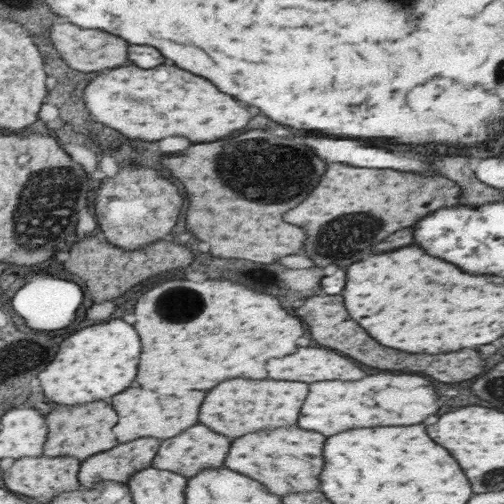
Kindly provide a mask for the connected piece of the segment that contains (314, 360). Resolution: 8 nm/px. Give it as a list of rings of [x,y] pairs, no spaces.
[[[298,348],[298,352],[268,362],[268,376],[274,380],[296,380],[310,384],[317,380],[360,380],[360,370],[352,360],[324,348]]]

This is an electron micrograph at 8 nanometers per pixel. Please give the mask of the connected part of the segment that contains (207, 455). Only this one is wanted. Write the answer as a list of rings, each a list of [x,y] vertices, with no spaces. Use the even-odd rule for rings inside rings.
[[[196,424],[196,426],[188,428],[184,434],[176,436],[174,440],[164,440],[162,446],[159,446],[158,454],[153,458],[154,462],[151,466],[179,473],[188,479],[196,476],[204,468],[222,468],[228,450],[230,450],[230,442],[226,436],[212,432],[208,426]]]

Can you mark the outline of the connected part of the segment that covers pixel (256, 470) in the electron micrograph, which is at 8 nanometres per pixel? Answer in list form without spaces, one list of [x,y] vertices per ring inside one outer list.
[[[298,426],[280,427],[270,432],[252,432],[232,442],[232,456],[228,456],[226,468],[236,468],[236,472],[248,472],[256,480],[268,484],[268,492],[276,496],[286,496],[293,492],[314,492],[320,484],[318,476],[324,466],[322,446],[324,436],[319,432],[300,429]]]

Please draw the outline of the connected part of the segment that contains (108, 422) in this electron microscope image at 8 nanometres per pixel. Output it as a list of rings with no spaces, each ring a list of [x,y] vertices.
[[[90,402],[68,406],[57,404],[47,418],[47,442],[43,449],[46,456],[74,456],[81,462],[91,456],[104,452],[119,445],[112,428],[116,428],[118,416],[114,408],[106,402]]]

